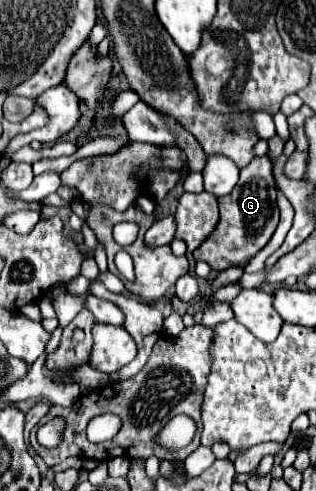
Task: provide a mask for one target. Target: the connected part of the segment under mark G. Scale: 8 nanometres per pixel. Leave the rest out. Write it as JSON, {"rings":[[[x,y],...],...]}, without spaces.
{"rings":[[[256,157],[244,169],[240,169],[240,181],[230,195],[220,197],[220,221],[216,229],[206,237],[206,241],[194,251],[196,261],[208,263],[214,271],[224,271],[228,267],[244,267],[272,237],[278,225],[278,205],[276,205],[276,183],[272,177],[270,159]]]}

